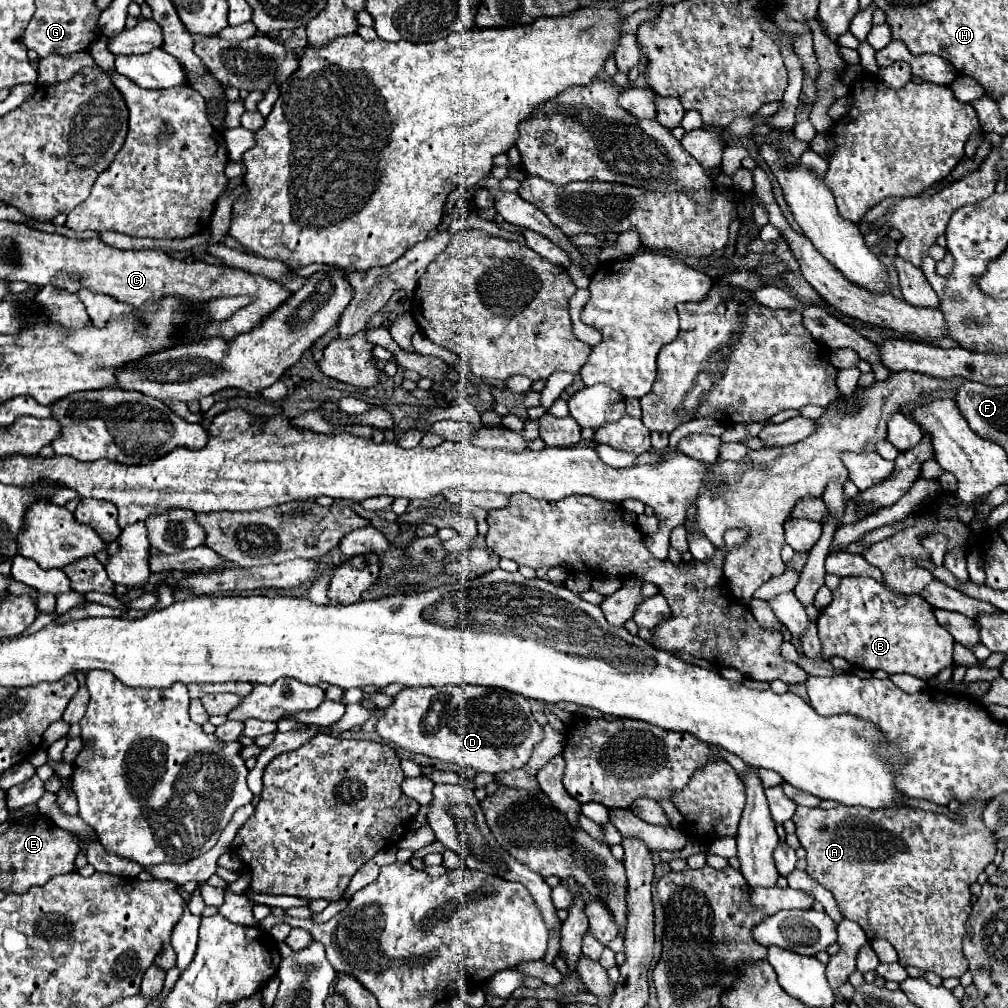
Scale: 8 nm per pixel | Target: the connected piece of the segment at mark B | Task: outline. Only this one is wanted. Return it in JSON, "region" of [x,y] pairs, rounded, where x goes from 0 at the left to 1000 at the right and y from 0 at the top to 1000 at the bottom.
{"region":[[[837,572],[825,586],[825,598],[812,612],[815,654],[835,652],[859,666],[877,664],[881,670],[901,668],[913,674],[929,672],[937,662],[944,662],[946,632],[937,624],[915,592],[897,592],[881,586],[861,572]]]}

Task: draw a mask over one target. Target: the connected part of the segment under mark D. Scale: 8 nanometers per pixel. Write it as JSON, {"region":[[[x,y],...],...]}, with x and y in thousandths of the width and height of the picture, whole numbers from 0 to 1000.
{"region":[[[472,680],[401,682],[391,695],[379,703],[373,725],[379,733],[401,745],[419,747],[488,769],[520,761],[532,735],[538,731],[538,721],[532,717],[522,691]]]}

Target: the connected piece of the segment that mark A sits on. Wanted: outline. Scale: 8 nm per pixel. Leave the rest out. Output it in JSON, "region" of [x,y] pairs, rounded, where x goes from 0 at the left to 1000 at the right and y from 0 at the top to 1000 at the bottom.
{"region":[[[964,793],[960,799],[952,799],[944,811],[937,811],[937,807],[925,807],[925,805],[915,805],[915,803],[893,803],[893,807],[869,807],[865,803],[853,803],[853,801],[835,801],[831,799],[829,803],[813,803],[813,801],[792,801],[786,814],[790,818],[790,828],[794,832],[794,838],[800,842],[800,852],[802,852],[802,862],[800,866],[815,876],[821,884],[825,884],[835,908],[843,914],[853,916],[853,920],[859,924],[861,932],[879,932],[887,938],[891,943],[891,953],[893,957],[907,957],[913,959],[915,963],[925,963],[933,967],[935,971],[940,969],[954,969],[960,963],[960,953],[954,947],[954,932],[958,928],[958,912],[962,906],[962,878],[968,876],[968,870],[978,862],[980,856],[986,854],[988,848],[988,834],[986,826],[976,818],[974,805],[980,797]]]}

